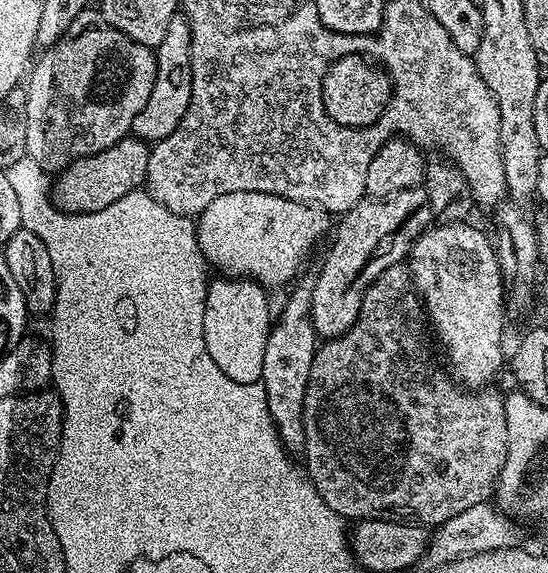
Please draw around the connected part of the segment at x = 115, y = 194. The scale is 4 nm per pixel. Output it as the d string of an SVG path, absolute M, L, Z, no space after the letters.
M126 136L103 152L75 160L56 175L54 186L52 183L54 203L66 214L86 214L99 212L99 208L107 208L107 204L115 204L115 200L123 200L123 196L145 186L150 149L150 143L141 138Z

